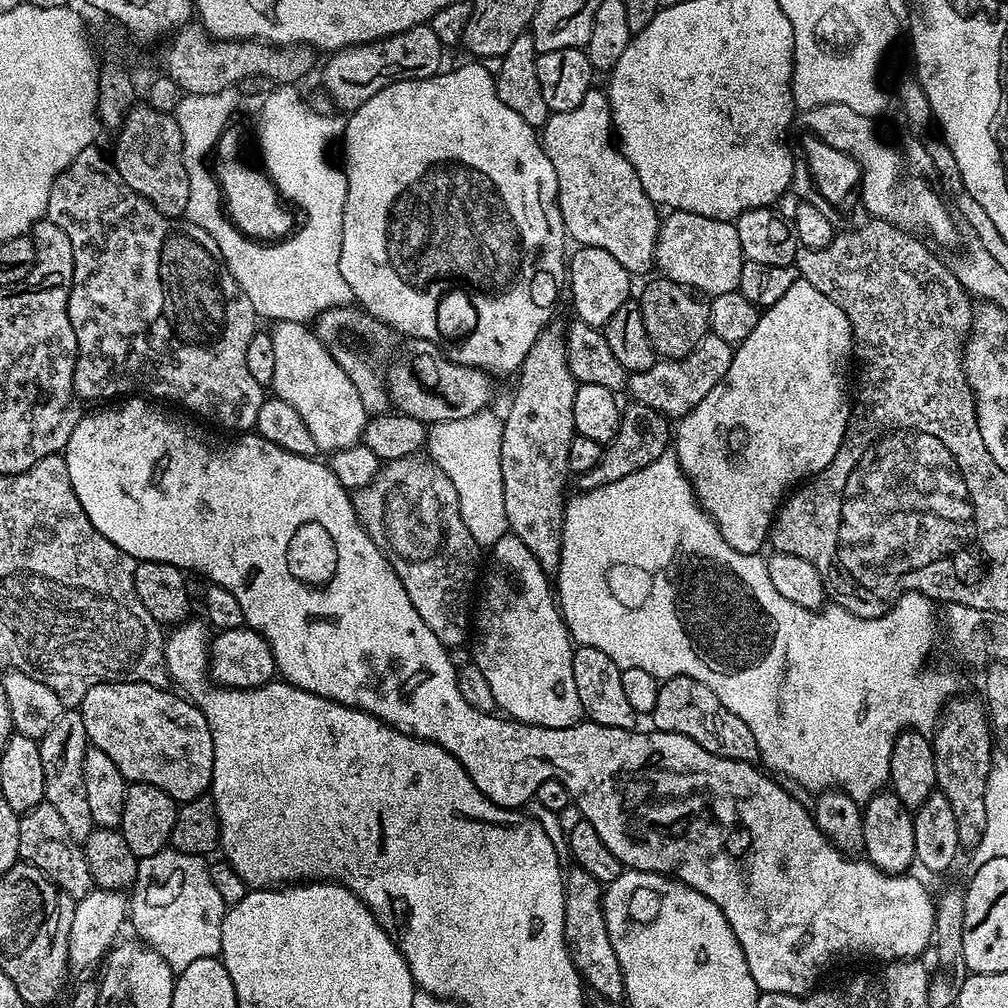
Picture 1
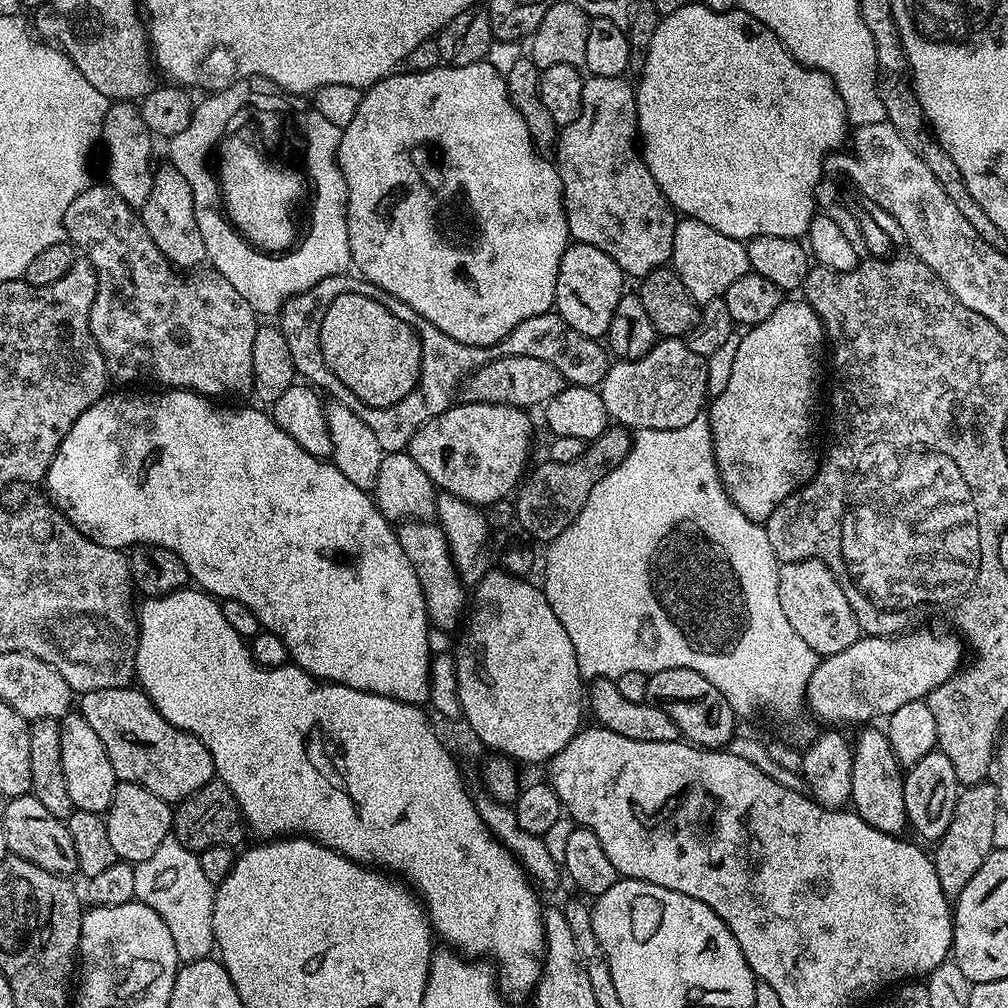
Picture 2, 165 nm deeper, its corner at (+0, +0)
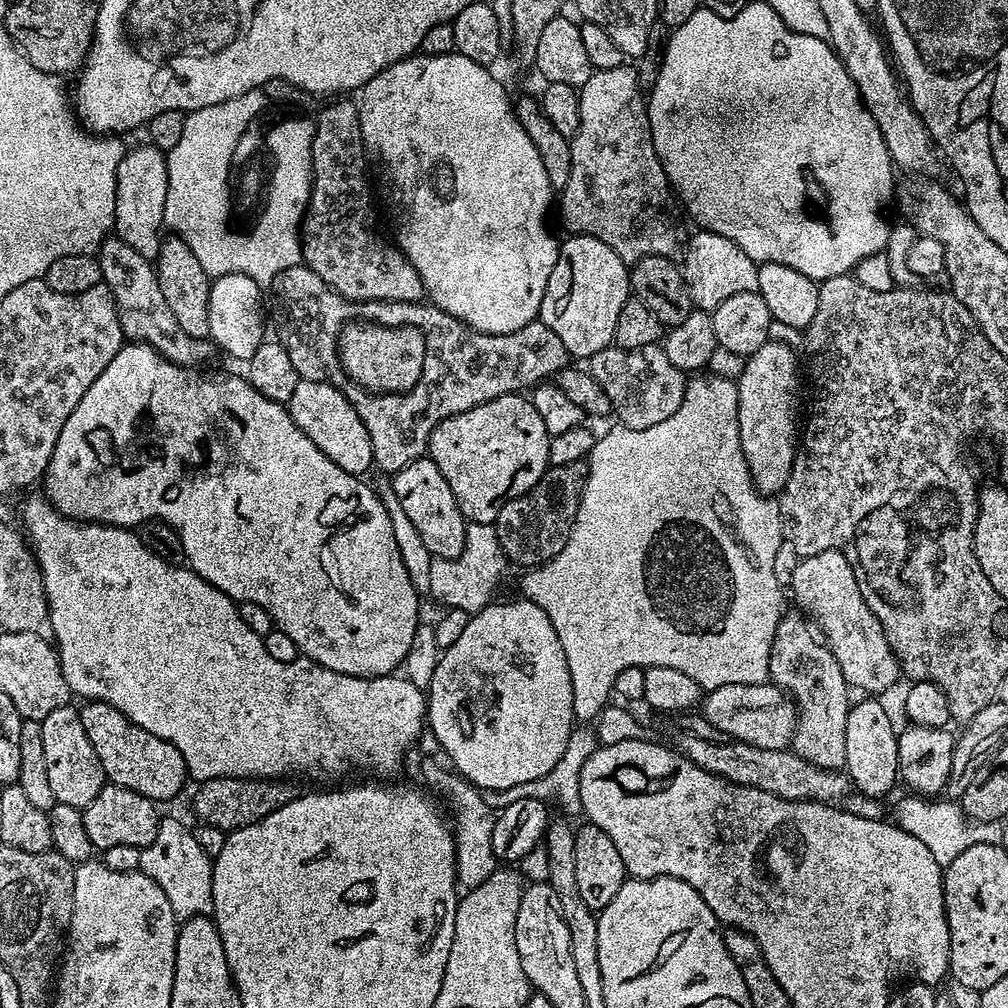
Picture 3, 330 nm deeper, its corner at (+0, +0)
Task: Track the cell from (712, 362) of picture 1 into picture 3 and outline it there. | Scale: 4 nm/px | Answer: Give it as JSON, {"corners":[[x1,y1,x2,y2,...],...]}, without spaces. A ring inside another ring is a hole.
{"corners":[[651,344,641,348,617,350,609,346,590,358,592,376,606,390,606,398,610,398,612,412,625,428,646,430,646,426,658,426,658,422,666,422,678,406,682,406,682,398,688,389,686,374,664,353,660,344]]}

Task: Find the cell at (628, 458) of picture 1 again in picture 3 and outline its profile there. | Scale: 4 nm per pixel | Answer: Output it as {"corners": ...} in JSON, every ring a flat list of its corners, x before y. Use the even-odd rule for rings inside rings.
{"corners":[[585,461,570,462,566,466,551,466,538,483,526,494,506,502,498,514,494,525,496,531,496,540,500,543,499,551,509,556,516,564,521,564,521,569,531,570,546,561,552,560,554,554,566,546,570,538,572,523,576,520,576,515,580,509,580,499,584,493,584,484,588,481,588,465]]}

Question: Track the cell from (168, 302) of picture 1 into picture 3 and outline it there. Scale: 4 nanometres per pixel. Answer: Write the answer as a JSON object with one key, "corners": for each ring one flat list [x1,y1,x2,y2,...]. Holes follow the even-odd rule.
{"corners":[[115,238,101,244,98,259,102,282,112,291,125,341,149,344,155,352,183,368,207,365,204,363,214,351,212,340,186,334,186,330,178,326,174,314,170,314,170,306,166,306,166,298,162,298,162,286,158,286,153,261,142,258,138,250]]}

